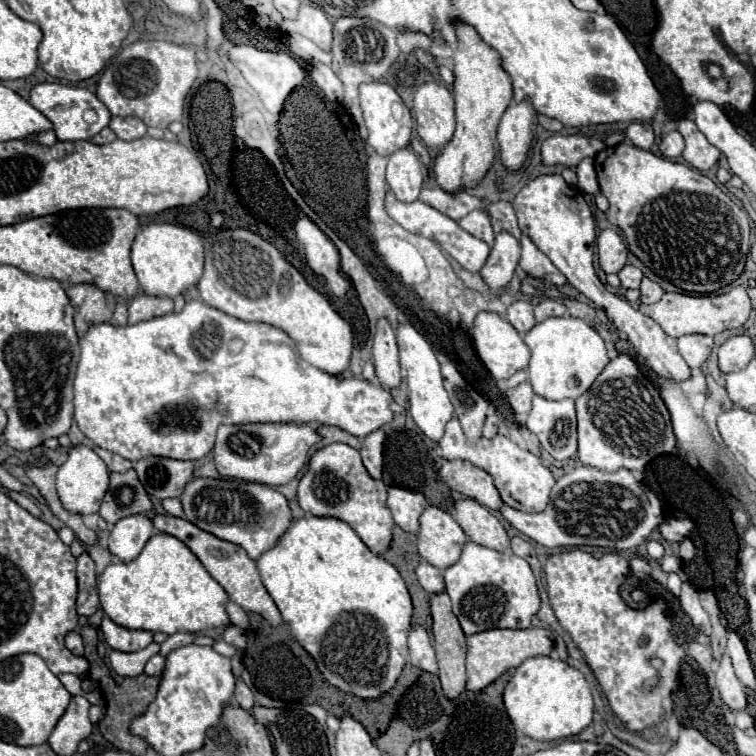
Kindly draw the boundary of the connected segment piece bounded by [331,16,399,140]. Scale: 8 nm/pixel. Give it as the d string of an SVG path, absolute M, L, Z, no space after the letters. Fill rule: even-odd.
M337 18L333 24L333 72L341 78L343 86L345 86L345 102L347 102L347 112L353 118L359 136L365 140L367 138L367 128L363 124L363 114L359 108L359 84L361 82L373 82L379 80L389 66L397 60L399 56L399 46L395 42L397 32L387 28L385 24L371 20L371 18ZM359 54L361 54L361 62L359 62Z

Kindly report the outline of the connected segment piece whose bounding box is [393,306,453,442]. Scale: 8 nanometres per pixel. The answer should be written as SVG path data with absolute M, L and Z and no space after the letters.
M398 306L397 310L401 314L393 330L395 330L395 340L397 340L397 352L401 358L401 368L407 370L407 388L409 388L409 404L411 404L409 410L411 410L415 424L425 432L425 436L429 436L433 442L439 442L443 436L445 424L453 418L453 406L451 406L447 390L443 388L443 376L439 370L439 362L437 362L437 356L431 344L413 328L409 318L403 311L400 311Z

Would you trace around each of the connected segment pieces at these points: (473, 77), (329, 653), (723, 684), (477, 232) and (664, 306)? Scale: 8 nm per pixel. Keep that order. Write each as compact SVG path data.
M461 20L457 24L457 42L455 42L455 118L457 128L447 146L433 160L433 178L447 192L459 192L467 186L481 182L485 172L491 168L495 158L495 132L501 120L501 114L513 98L511 76L501 68L501 54L485 44L477 30L471 24Z
M317 516L295 520L281 536L279 544L257 560L257 568L291 634L313 656L319 672L331 686L361 700L381 698L395 686L409 654L407 634L413 616L411 596L397 568L373 554L349 524L337 518Z
M723 654L723 658L719 660L719 670L717 670L717 688L721 692L721 698L727 706L731 706L733 710L745 708L745 686L737 680L731 660L727 654Z
M473 210L469 212L467 216L463 216L459 220L459 226L463 230L467 230L471 236L487 242L489 246L493 246L493 238L495 238L495 232L493 232L493 226L491 226L491 220L489 216L483 212L483 210Z
M737 286L727 294L719 296L689 296L689 294L677 294L677 292L665 292L663 298L655 304L641 304L639 312L651 316L665 334L671 338L679 338L683 334L705 334L715 336L729 328L741 328L749 314L751 314L751 302L745 292L745 288Z

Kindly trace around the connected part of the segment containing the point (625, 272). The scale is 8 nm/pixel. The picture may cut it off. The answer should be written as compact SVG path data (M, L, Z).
M627 264L625 268L619 270L619 278L621 278L621 286L623 286L623 288L639 288L643 274L641 274L639 268Z

